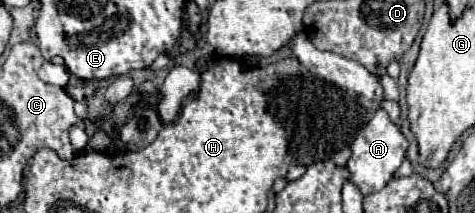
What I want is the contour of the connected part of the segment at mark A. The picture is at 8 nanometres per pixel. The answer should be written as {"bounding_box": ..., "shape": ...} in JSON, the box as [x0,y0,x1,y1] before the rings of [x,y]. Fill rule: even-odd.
{"bounding_box":[347,109,409,195],"shape":[[[379,109],[367,125],[357,133],[355,141],[351,143],[351,159],[347,161],[347,169],[351,171],[351,181],[361,189],[363,195],[381,191],[393,177],[393,173],[399,169],[399,165],[405,159],[409,143],[399,131],[399,127],[389,119],[385,109]]]}

